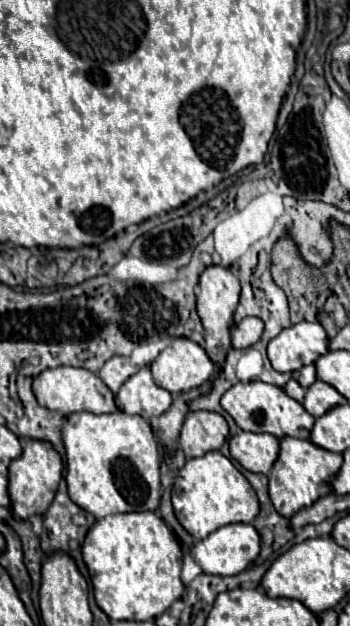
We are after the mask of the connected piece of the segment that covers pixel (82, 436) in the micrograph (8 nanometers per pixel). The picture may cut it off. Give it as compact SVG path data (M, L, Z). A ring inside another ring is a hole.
M122 410L108 414L74 412L62 426L68 464L68 494L94 518L114 512L156 510L160 504L160 450L150 422Z

